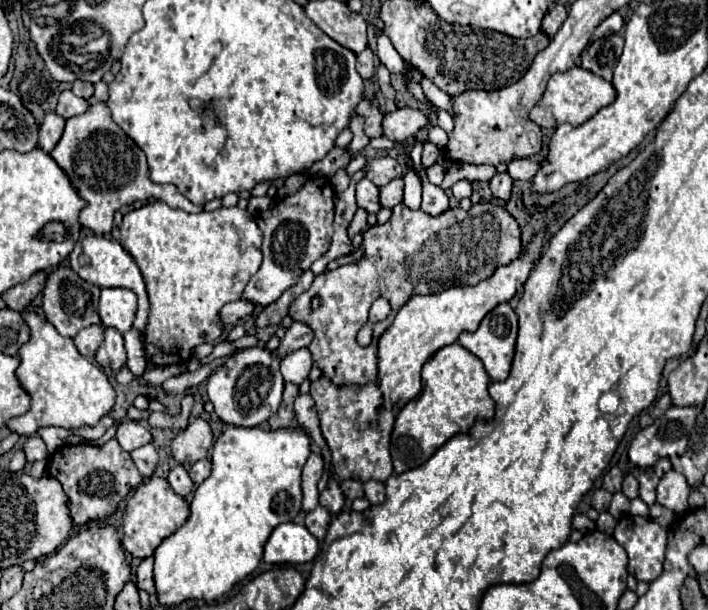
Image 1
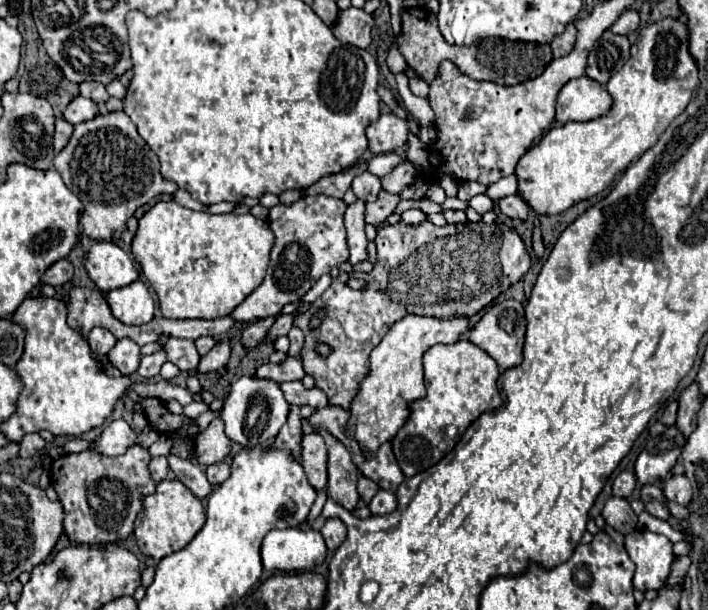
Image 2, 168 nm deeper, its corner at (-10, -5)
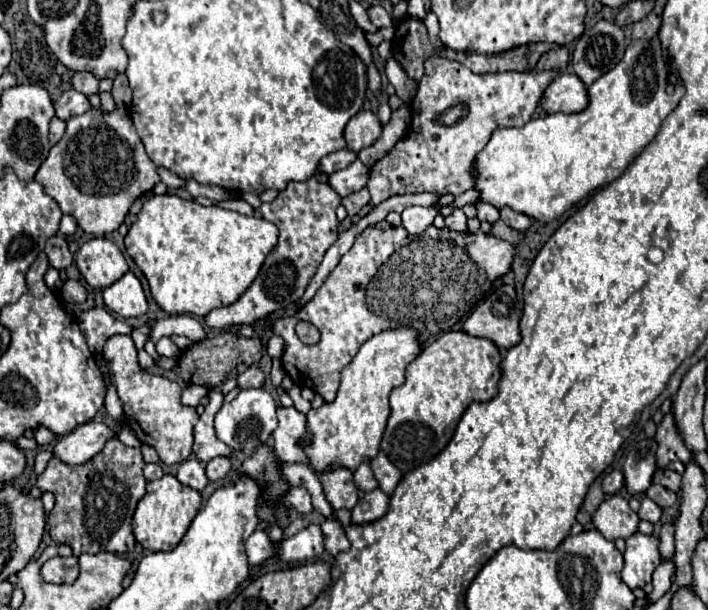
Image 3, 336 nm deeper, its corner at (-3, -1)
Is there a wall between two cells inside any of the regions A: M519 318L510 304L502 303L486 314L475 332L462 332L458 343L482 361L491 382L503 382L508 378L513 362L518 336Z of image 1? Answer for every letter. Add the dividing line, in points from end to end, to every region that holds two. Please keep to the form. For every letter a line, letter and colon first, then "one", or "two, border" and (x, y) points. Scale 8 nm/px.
A: one

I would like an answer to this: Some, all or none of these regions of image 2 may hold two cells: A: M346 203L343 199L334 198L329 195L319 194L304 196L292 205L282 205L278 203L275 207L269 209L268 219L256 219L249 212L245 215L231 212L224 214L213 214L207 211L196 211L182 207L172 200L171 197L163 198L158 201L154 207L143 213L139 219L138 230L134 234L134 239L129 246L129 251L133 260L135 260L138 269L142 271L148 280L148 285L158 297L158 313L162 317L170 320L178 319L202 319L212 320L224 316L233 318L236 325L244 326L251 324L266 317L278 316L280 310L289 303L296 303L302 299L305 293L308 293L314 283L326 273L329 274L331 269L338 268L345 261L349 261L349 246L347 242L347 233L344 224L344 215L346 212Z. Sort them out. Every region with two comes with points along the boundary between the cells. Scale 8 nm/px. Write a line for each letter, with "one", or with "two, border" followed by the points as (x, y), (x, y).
A: two, border (267, 220), (274, 235), (274, 242), (270, 249), (266, 272), (261, 283), (229, 316)

